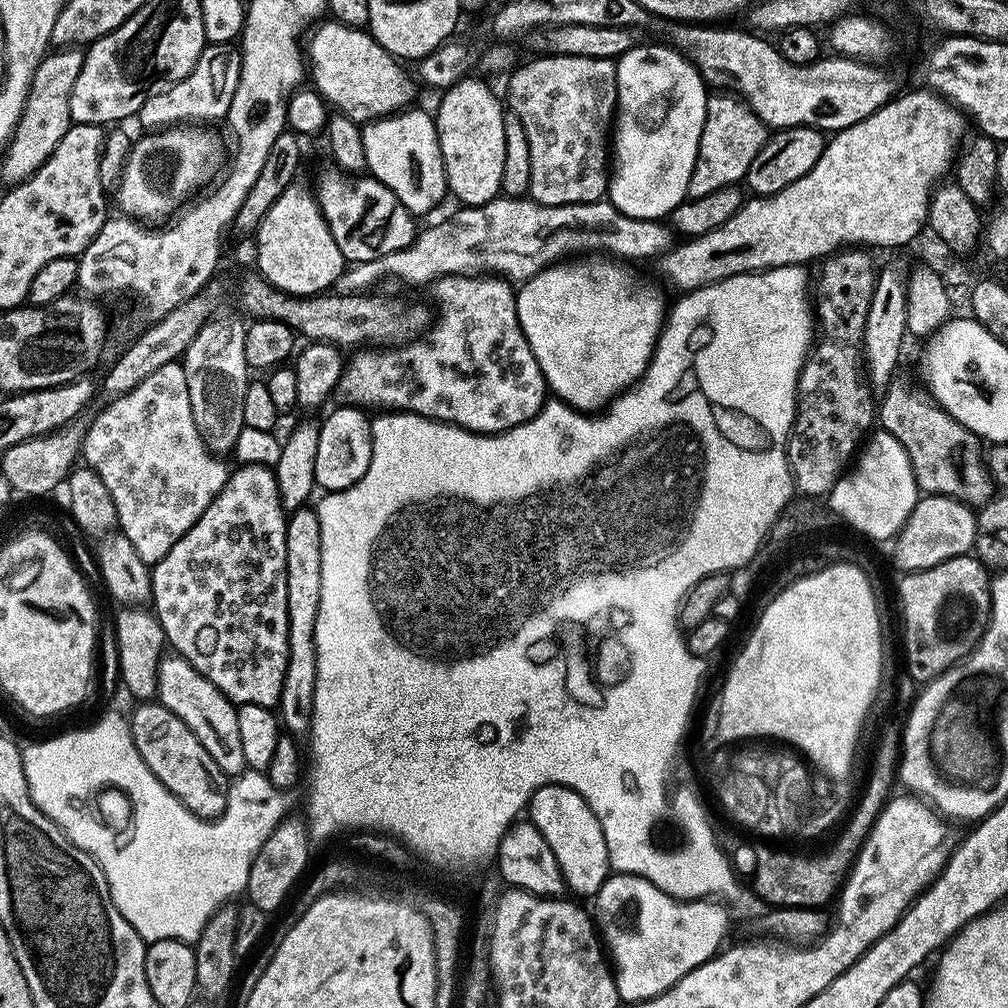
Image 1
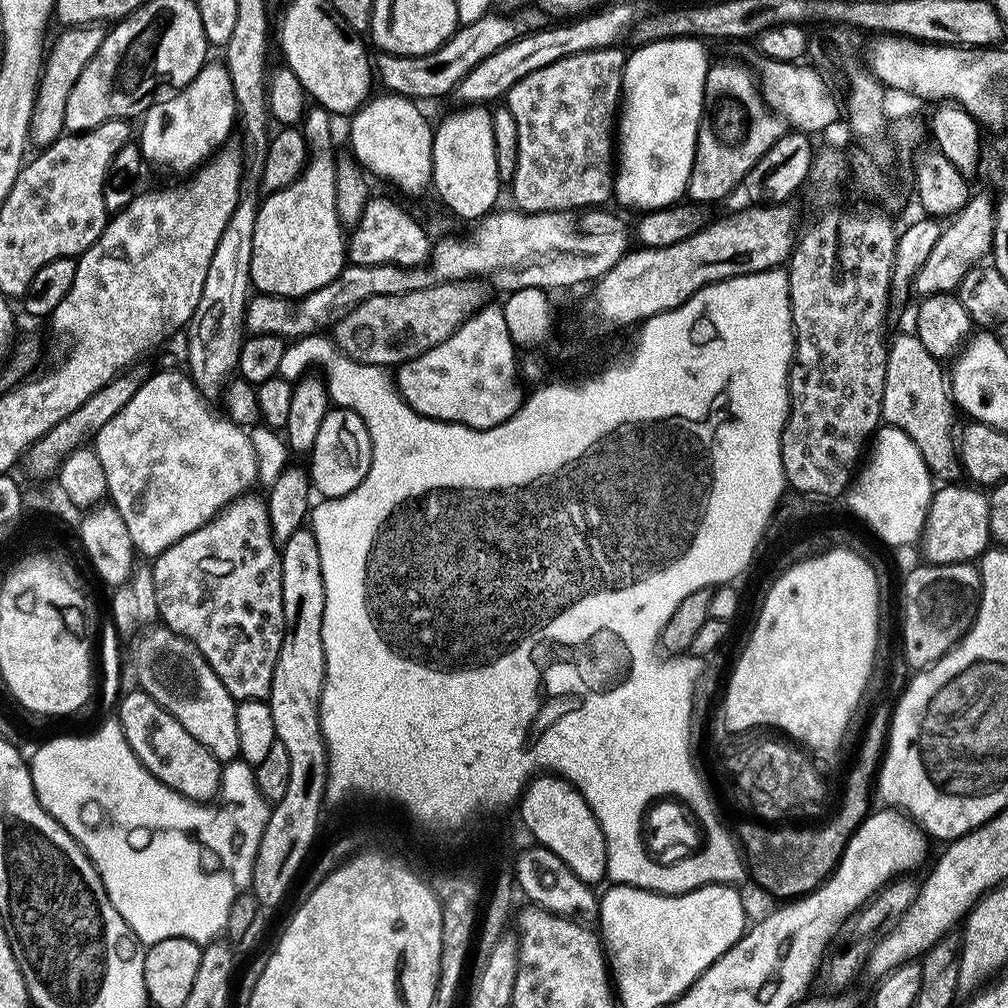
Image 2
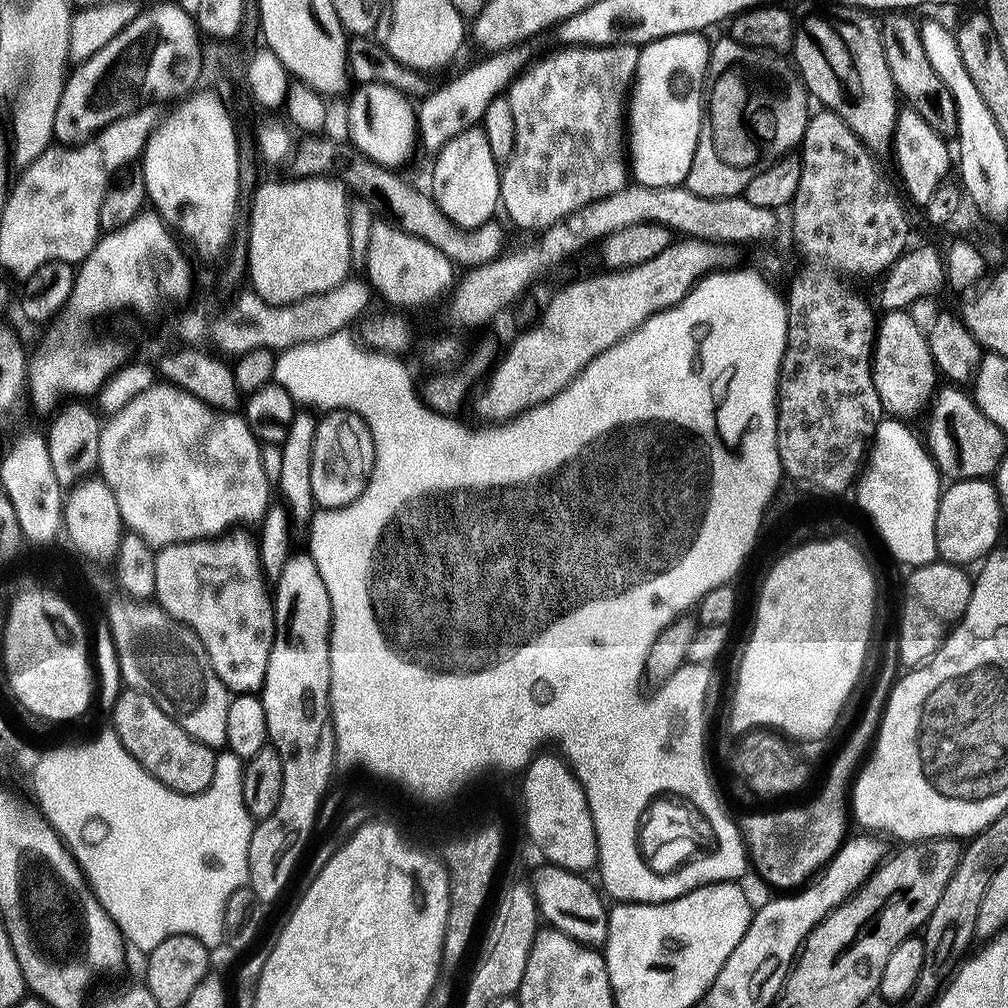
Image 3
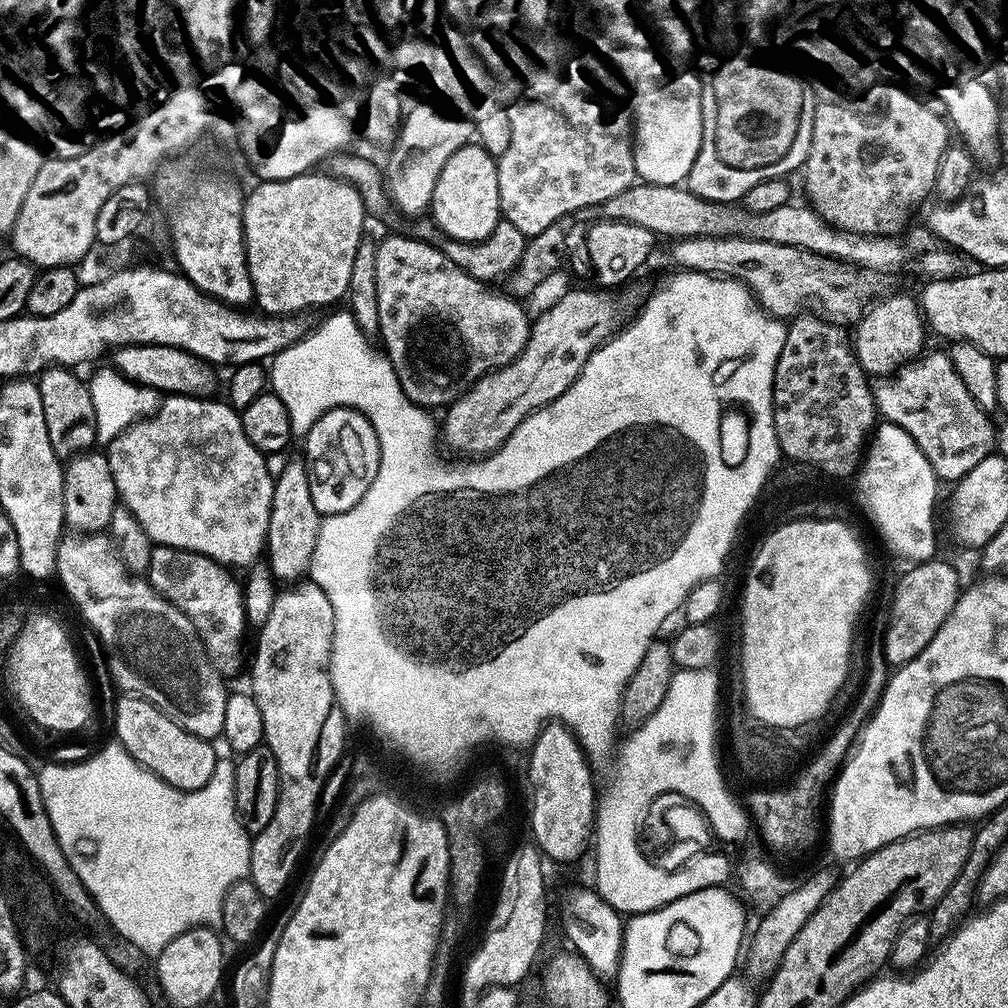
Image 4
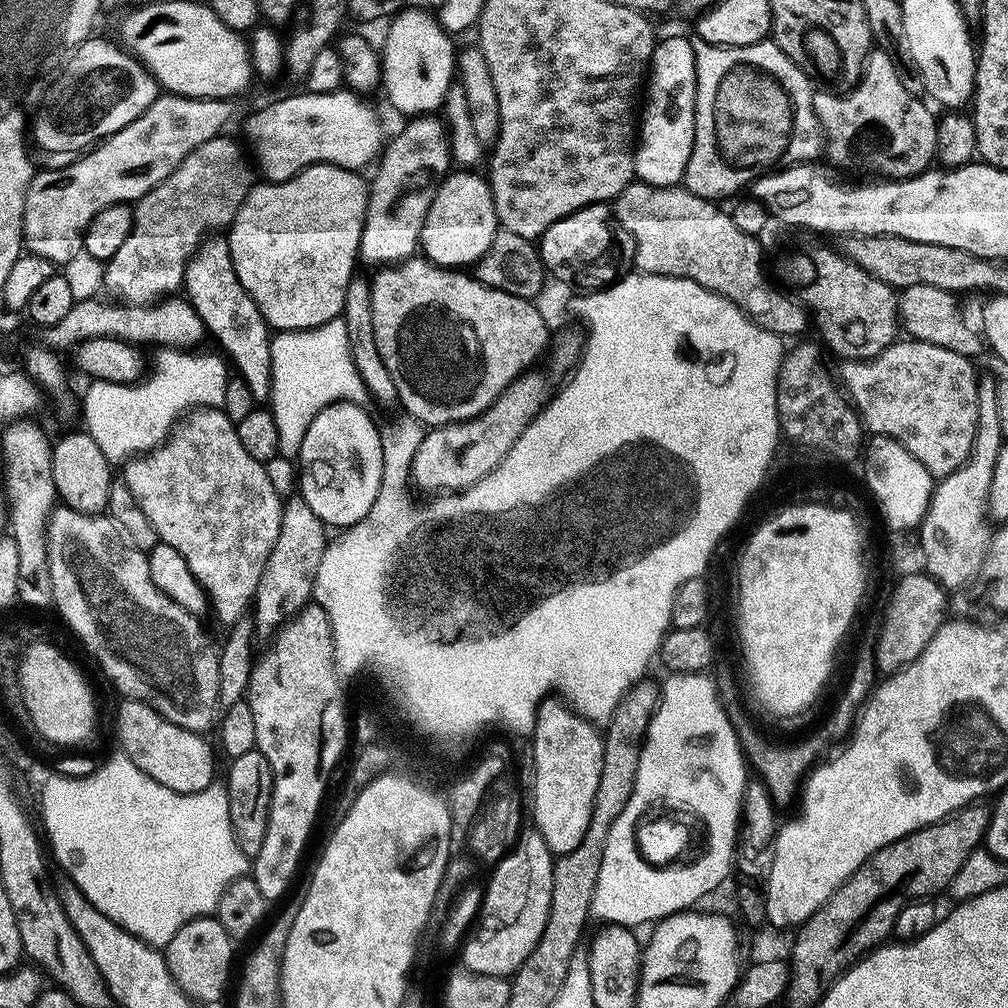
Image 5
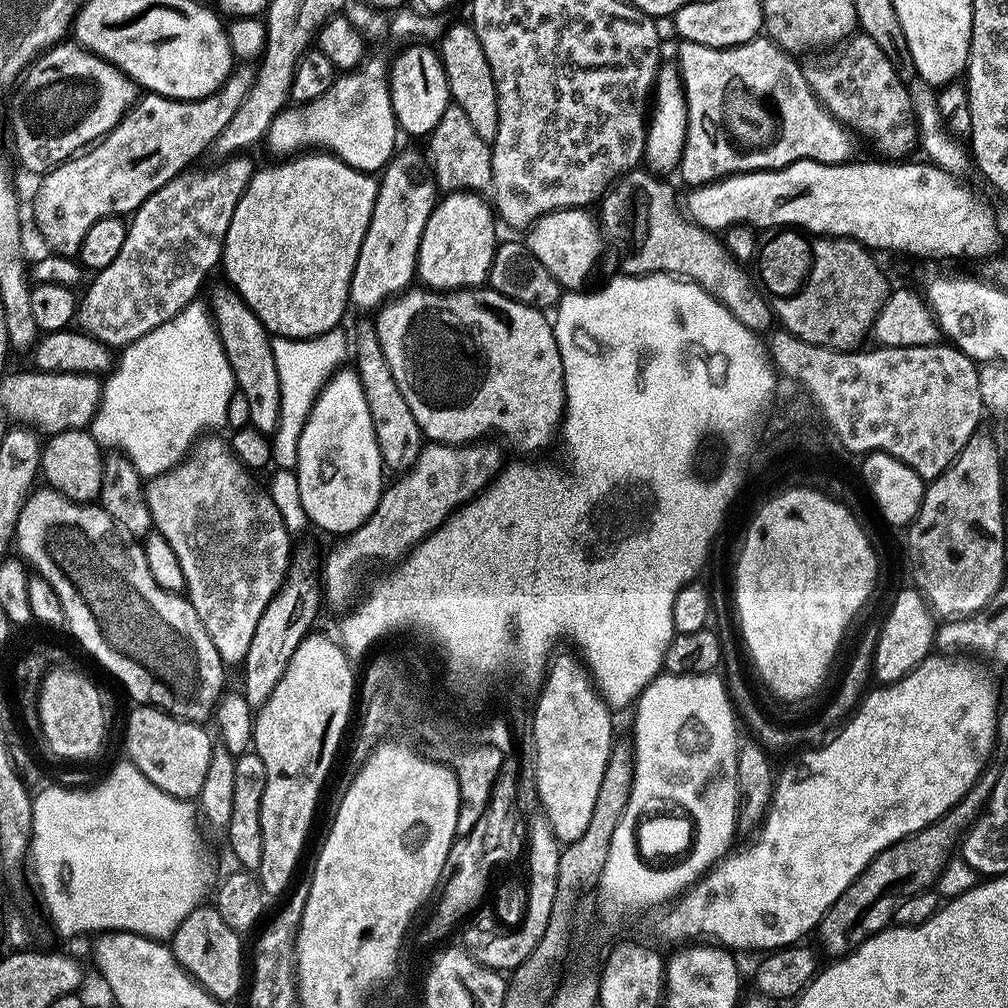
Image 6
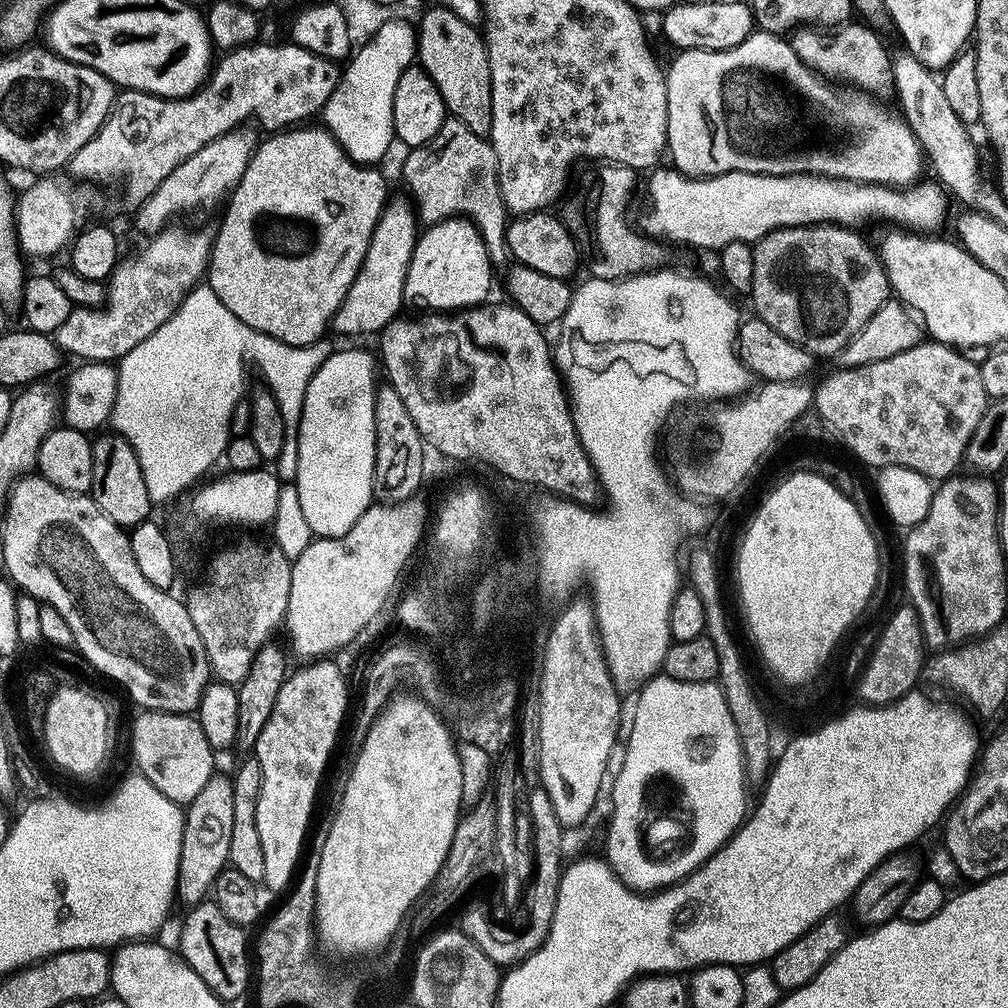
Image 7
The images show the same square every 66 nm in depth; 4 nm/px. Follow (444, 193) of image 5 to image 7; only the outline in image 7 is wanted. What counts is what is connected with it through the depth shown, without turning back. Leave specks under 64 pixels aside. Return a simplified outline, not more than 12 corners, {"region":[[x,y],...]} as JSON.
{"region":[[467,218],[416,241],[405,301],[432,314],[489,303],[492,259]]}

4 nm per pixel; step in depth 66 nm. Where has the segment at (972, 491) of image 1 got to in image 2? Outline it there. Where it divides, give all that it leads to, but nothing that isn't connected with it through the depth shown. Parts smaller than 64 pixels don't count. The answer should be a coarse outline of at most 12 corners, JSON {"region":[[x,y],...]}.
{"region":[[914,334],[888,348],[883,423],[937,481],[962,476],[945,365]]}

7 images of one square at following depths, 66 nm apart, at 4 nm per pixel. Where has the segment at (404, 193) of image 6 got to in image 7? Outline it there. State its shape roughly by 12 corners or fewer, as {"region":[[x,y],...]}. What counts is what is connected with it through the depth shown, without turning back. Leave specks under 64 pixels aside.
{"region":[[384,207],[336,315],[338,335],[375,337],[406,308],[418,212]]}

